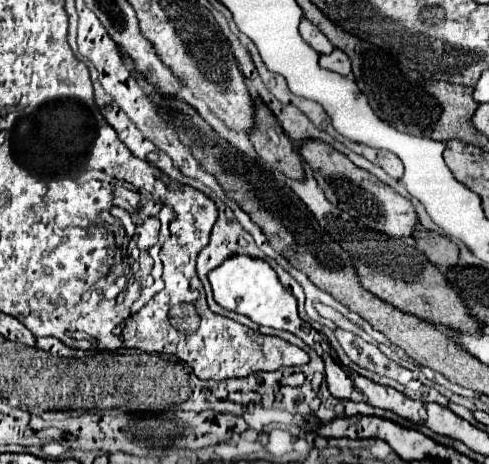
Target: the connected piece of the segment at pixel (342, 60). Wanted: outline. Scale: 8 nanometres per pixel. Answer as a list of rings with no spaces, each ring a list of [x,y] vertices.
[[[334,49],[330,55],[320,55],[320,65],[324,69],[330,69],[330,71],[340,73],[344,77],[352,73],[350,71],[350,59],[342,51],[338,51],[338,49]]]

